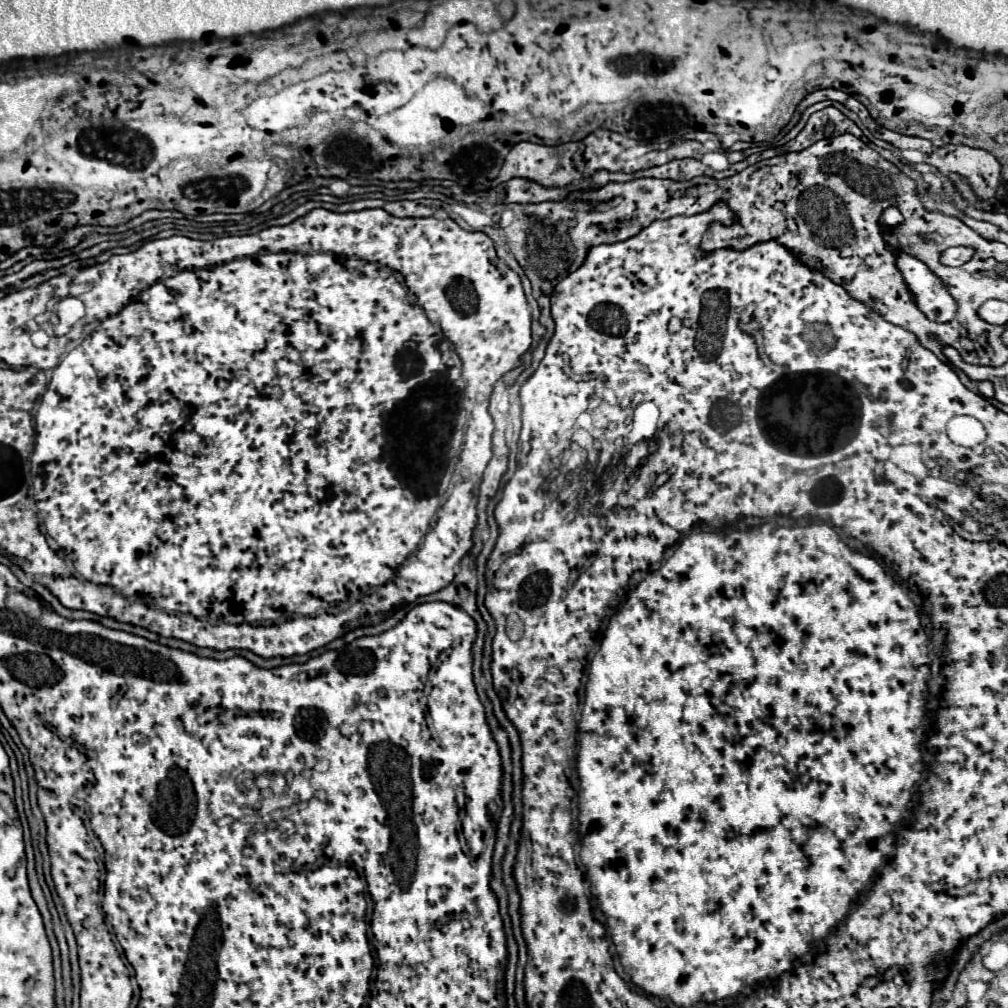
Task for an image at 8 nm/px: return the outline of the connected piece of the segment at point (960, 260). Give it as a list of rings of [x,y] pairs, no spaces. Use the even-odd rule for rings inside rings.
[[[949,247],[949,249],[945,249],[945,251],[941,253],[939,261],[941,261],[943,265],[957,267],[957,265],[967,263],[971,257],[973,257],[973,249],[969,249],[969,247]]]

